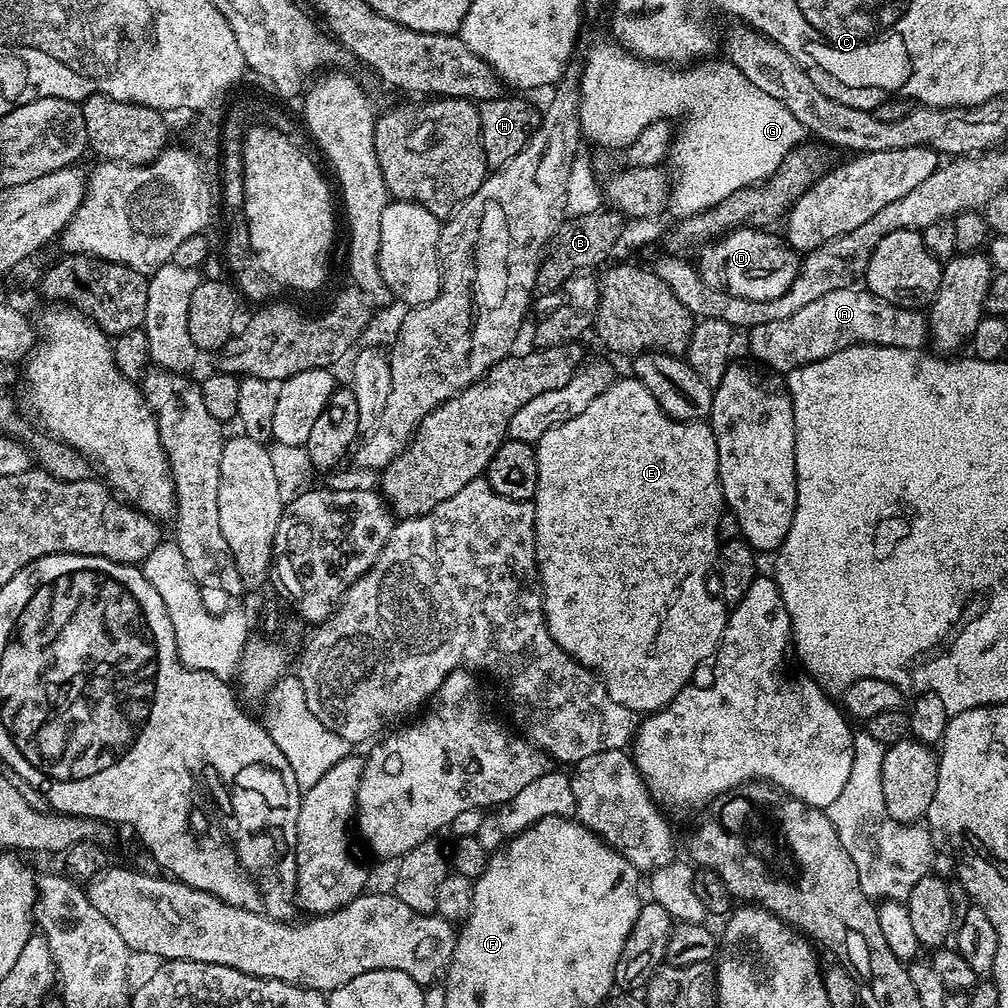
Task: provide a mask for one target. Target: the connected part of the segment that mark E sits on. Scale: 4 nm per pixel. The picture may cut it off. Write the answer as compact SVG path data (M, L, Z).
M627 378L628 380L613 379L612 384L602 394L598 394L598 398L594 398L594 402L590 402L590 406L586 406L586 410L582 410L582 414L578 414L578 418L570 418L570 422L562 422L558 426L554 426L550 430L546 430L546 434L542 434L542 438L535 441L534 447L536 457L538 458L538 490L534 497L536 505L536 565L538 566L540 590L544 593L544 617L548 623L550 634L554 638L554 642L558 642L558 646L562 646L562 650L566 650L566 654L570 654L572 659L583 668L589 668L591 672L596 673L601 680L604 681L606 690L610 694L610 698L614 698L614 702L618 702L622 706L626 706L633 714L651 714L659 712L660 709L668 705L686 687L693 679L692 676L696 672L696 667L703 660L711 661L716 655L716 649L720 646L720 640L724 636L724 630L728 627L729 609L723 600L712 596L708 593L708 575L713 575L714 565L718 560L718 518L726 511L724 502L724 491L720 485L720 467L718 466L718 446L716 445L716 436L712 433L711 427L704 422L689 422L686 420L673 420L662 410L662 406L658 406L658 402L654 398L654 394L650 394L650 390L646 390L646 386L642 386L642 382L635 378Z

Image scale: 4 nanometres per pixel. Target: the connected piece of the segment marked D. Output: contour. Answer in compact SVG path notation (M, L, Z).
M741 226L725 232L715 243L703 245L698 271L710 286L726 289L738 298L750 298L766 302L782 298L800 273L801 253L790 247L783 235L775 236L772 230L761 230Z

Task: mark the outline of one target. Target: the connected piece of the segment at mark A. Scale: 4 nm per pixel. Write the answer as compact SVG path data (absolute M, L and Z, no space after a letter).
M860 286L830 290L830 294L822 294L822 298L818 298L818 302L810 302L809 305L802 306L802 310L790 314L790 318L766 322L766 326L754 326L747 336L748 348L752 351L753 356L751 359L780 374L790 373L796 368L801 368L803 364L818 362L838 350L846 350L855 344L923 349L930 340L928 318L923 311L891 304Z

